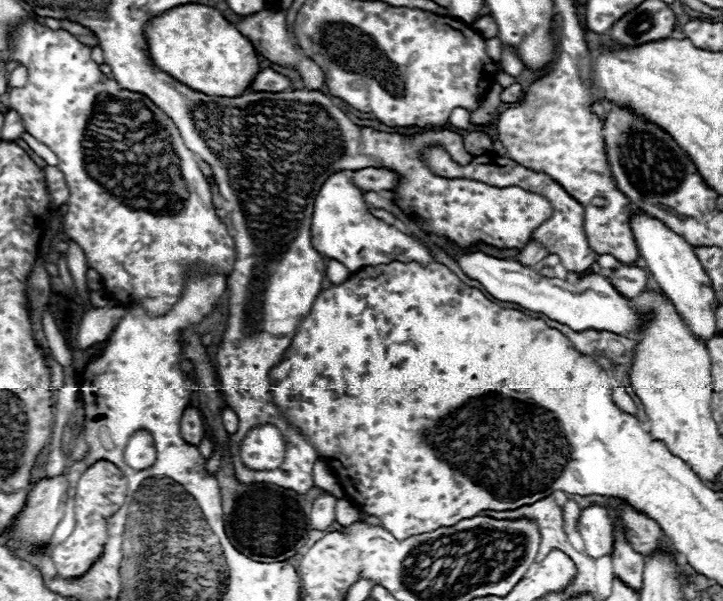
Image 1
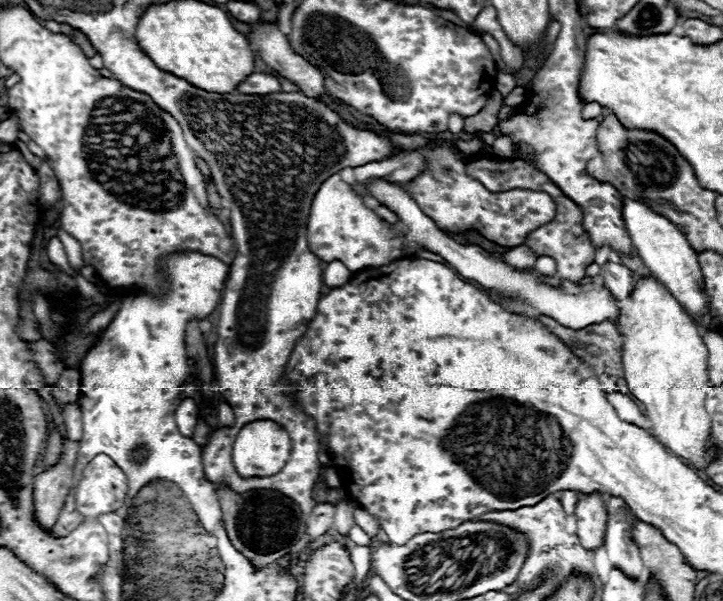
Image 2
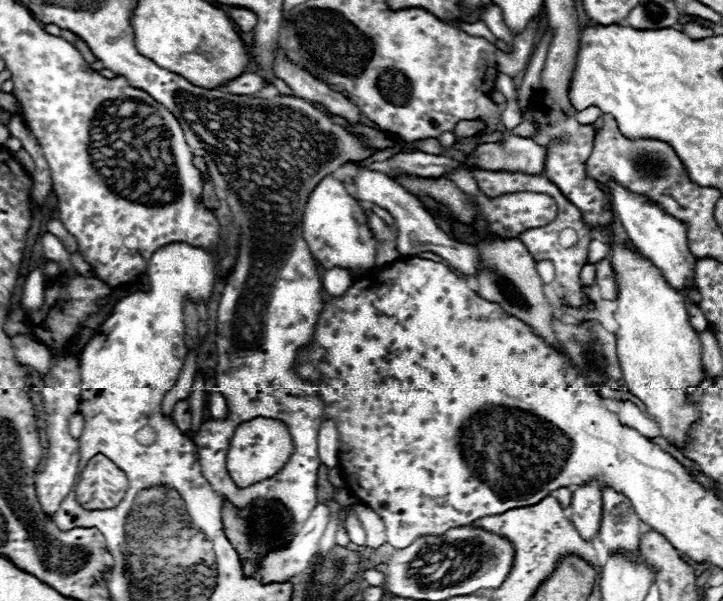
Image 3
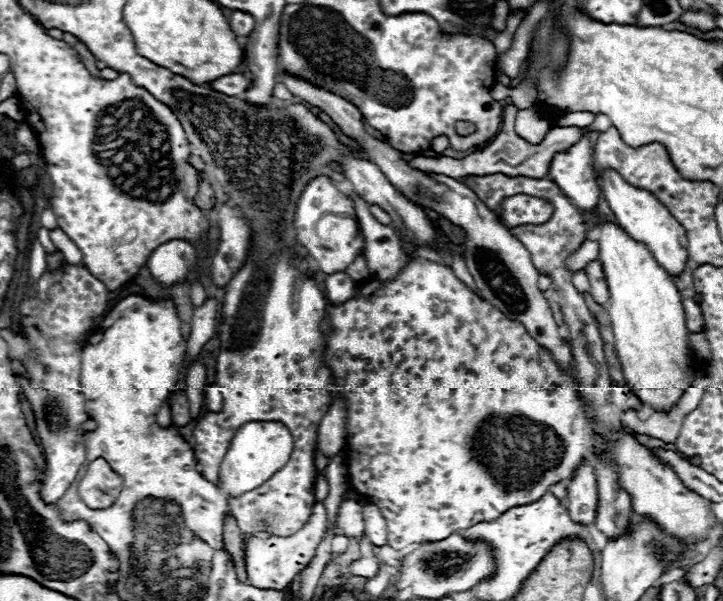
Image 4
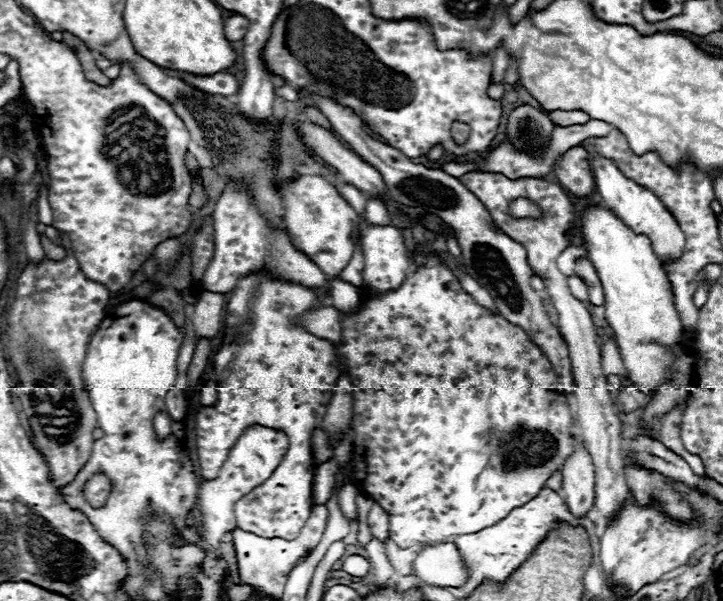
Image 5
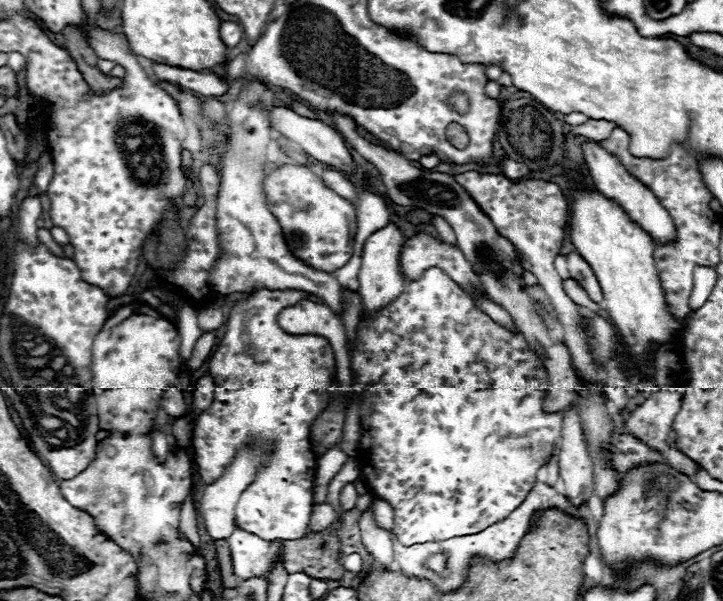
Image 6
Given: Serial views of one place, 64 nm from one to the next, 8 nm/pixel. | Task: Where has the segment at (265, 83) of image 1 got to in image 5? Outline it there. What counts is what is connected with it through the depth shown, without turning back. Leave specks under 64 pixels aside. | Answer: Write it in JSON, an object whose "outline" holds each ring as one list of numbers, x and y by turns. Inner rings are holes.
{"outline":[[174,72,178,74,186,84,190,84,196,90,202,90,206,94,220,94,220,96,232,96,238,92,238,82,232,74,212,74,212,76,194,76,190,72]]}

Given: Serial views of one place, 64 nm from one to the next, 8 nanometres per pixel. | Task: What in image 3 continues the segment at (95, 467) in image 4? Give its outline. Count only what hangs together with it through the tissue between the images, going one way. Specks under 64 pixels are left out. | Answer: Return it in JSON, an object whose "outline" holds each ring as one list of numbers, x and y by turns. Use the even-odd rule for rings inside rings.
{"outline":[[96,454,80,474,80,490,86,490,86,498,84,494,80,498,84,506,90,504,88,508,116,506,122,500,126,486,128,480,124,472,118,470,104,454]]}

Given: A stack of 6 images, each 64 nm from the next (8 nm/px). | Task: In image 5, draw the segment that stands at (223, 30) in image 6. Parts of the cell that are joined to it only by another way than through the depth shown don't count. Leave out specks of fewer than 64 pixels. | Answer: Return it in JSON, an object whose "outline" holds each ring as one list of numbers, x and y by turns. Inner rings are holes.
{"outline":[[234,14,232,18,224,20,224,36,226,36,228,42,242,40,246,30,248,30,248,20,244,16,240,16,240,14]]}

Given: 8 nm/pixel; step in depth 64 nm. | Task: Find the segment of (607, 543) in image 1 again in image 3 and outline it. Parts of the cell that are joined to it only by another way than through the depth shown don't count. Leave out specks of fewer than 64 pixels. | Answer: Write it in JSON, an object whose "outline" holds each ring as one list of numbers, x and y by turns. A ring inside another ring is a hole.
{"outline":[[588,480,588,484,576,486,572,490,572,502,570,502,572,522,580,530,580,536,590,540,598,528,602,518,602,492,600,484,594,480]]}

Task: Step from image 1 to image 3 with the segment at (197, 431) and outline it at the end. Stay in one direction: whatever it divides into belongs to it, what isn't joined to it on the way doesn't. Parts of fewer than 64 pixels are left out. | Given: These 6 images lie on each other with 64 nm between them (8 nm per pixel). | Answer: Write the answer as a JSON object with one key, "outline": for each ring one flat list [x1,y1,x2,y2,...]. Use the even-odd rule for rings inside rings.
{"outline":[[188,400,176,402,174,412,172,412,172,420,174,420,174,424,176,424,182,432,188,432,188,430,190,430,192,414,190,414,190,404,188,404]]}

